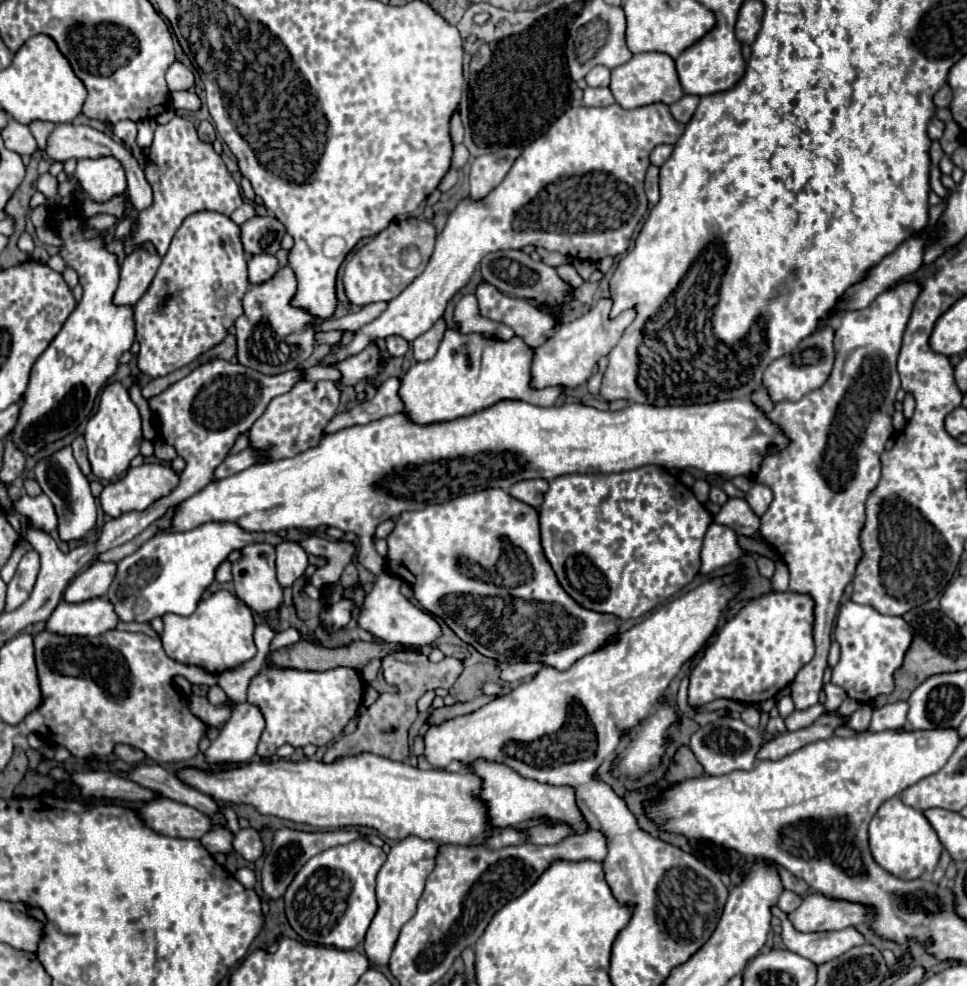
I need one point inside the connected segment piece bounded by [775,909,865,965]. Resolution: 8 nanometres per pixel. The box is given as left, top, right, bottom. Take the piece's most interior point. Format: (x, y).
(819, 947)

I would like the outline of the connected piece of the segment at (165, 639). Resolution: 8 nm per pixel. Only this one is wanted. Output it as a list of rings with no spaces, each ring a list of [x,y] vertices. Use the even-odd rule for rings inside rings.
[[[225,589],[205,597],[197,605],[193,615],[181,617],[167,613],[163,615],[163,623],[165,629],[161,635],[161,643],[167,657],[185,665],[195,665],[211,675],[221,675],[223,671],[241,667],[257,653],[253,639],[255,631],[253,613],[243,601],[237,599],[237,595]]]

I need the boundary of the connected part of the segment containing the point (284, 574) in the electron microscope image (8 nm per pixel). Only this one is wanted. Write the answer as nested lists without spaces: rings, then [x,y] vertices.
[[[285,541],[277,549],[277,581],[283,589],[291,587],[307,569],[307,553],[295,541]]]

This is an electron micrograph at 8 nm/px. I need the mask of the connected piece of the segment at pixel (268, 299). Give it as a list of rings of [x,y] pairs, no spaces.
[[[289,265],[281,267],[269,281],[265,283],[257,283],[251,285],[247,295],[243,297],[243,315],[235,321],[235,337],[237,337],[237,359],[239,363],[243,363],[245,367],[263,371],[267,375],[275,375],[275,373],[283,373],[283,371],[291,371],[297,369],[303,361],[307,361],[315,349],[315,335],[321,331],[329,331],[329,325],[321,319],[317,319],[315,315],[311,315],[309,311],[301,309],[301,307],[293,307],[291,301],[297,293],[297,277],[293,273],[293,269]]]

